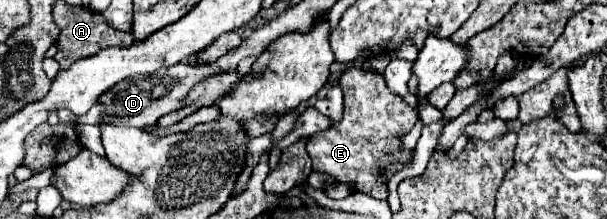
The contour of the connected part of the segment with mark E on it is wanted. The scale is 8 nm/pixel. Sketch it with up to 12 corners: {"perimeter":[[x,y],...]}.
{"perimeter":[[348,68],[342,120],[308,140],[314,170],[386,200],[380,154],[408,162],[388,128],[382,74]]}

